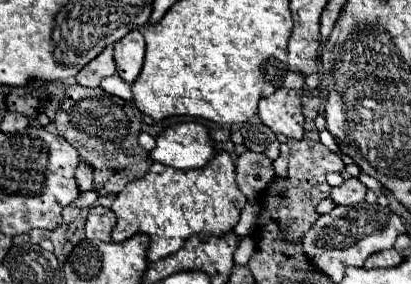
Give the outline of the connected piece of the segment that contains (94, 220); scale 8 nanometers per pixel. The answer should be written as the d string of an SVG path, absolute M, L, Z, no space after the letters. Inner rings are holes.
M91 207L89 215L87 215L87 221L85 221L85 237L87 239L109 241L113 225L115 225L115 217L113 217L111 209Z

